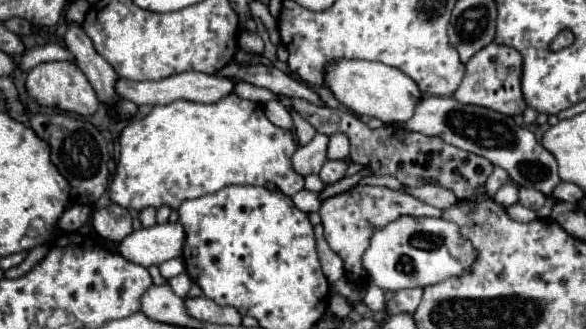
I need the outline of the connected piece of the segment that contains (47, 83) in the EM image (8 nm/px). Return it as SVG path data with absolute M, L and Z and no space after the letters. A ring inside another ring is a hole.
M43 62L29 72L25 86L27 92L43 106L55 106L81 116L91 116L97 112L97 94L85 74L73 62Z

